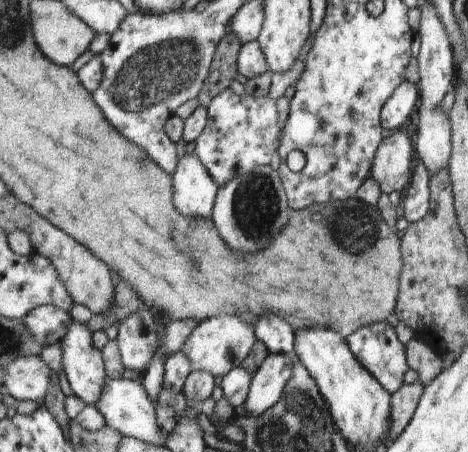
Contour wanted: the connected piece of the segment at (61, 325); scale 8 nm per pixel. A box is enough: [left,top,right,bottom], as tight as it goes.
[22,304,72,348]

